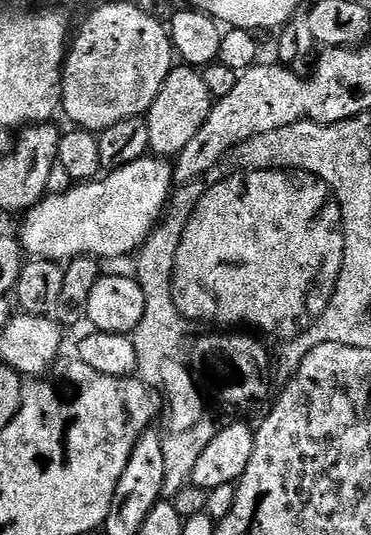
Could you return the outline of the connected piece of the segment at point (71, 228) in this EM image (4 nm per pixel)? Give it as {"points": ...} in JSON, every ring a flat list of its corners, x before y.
{"points":[[146,155,127,167,106,172,100,179,74,184,63,195,46,195,20,218,21,248,30,258,68,263,75,257,125,257,136,254,157,228,175,189,175,169,164,157]]}

